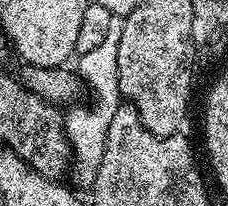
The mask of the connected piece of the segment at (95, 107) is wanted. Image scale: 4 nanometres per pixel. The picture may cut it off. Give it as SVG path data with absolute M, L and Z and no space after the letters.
M113 16L109 20L109 32L105 40L90 52L85 52L81 58L87 62L87 78L85 74L85 86L91 89L91 94L95 99L91 102L91 107L79 106L75 104L70 107L71 111L66 111L63 117L63 127L67 133L67 139L71 145L73 155L73 174L75 170L76 187L84 186L90 188L95 185L97 168L101 164L101 156L105 156L105 136L109 132L109 123L113 121L113 112L121 104L119 93L119 77L117 76L117 44L121 44L121 28L123 18Z

